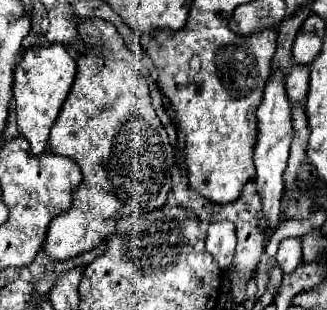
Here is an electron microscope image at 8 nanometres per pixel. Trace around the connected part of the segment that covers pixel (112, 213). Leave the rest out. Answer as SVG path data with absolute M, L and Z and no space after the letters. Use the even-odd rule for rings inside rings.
M75 18L75 22L79 36L83 38L85 52L77 58L77 76L59 118L51 128L49 146L53 154L71 158L81 166L83 182L73 192L71 208L49 224L43 250L53 260L67 260L93 250L115 232L115 224L123 216L145 214L147 210L153 212L161 208L171 190L171 166L175 164L173 146L169 144L167 132L153 110L147 80L133 66L133 62L141 62L141 58L127 48L111 22L101 18Z

